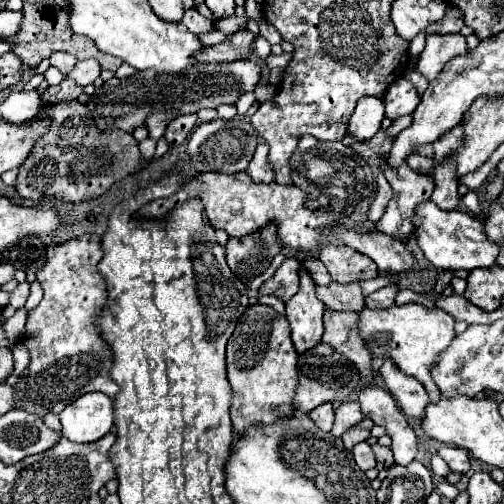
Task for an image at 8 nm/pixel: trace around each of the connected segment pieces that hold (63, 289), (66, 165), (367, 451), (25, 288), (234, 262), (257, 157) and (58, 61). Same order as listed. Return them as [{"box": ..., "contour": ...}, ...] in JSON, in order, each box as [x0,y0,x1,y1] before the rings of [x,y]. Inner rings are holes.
[{"box":[12,234,118,418],"contour":[[[84,234],[64,244],[48,246],[46,264],[36,272],[44,288],[44,298],[28,312],[26,332],[20,338],[30,352],[30,364],[12,386],[16,408],[44,418],[48,412],[60,414],[78,396],[88,392],[104,392],[110,398],[118,394],[118,384],[108,376],[112,364],[110,346],[102,342],[94,324],[94,314],[104,308],[106,300],[104,280],[96,270],[100,258],[98,234]]]},{"box":[16,114,140,206],"contour":[[[50,114],[50,128],[34,146],[34,152],[20,166],[16,190],[22,198],[48,206],[80,204],[100,198],[114,182],[132,174],[140,164],[138,142],[132,134],[122,130],[100,132],[94,122],[70,118],[56,122]],[[128,134],[128,136],[126,136]]]},{"box":[352,442,376,470],"contour":[[[360,442],[352,448],[352,454],[354,454],[354,460],[358,464],[360,470],[370,470],[376,466],[376,458],[374,458],[374,452],[370,448],[368,442]]]},{"box":[10,282,30,308],"contour":[[[28,282],[18,284],[18,286],[10,292],[10,306],[22,308],[24,302],[26,302],[26,298],[28,298],[28,294],[30,294],[30,284],[28,284]]]},{"box":[226,224,282,284],"contour":[[[274,224],[248,234],[242,240],[230,238],[226,244],[230,270],[248,284],[252,278],[260,276],[272,262],[272,258],[282,250],[278,238],[278,228]]]},{"box":[248,142,274,182],"contour":[[[264,142],[258,144],[248,166],[248,174],[254,178],[254,182],[274,182],[274,170],[268,162],[268,146]]]},{"box":[50,52,78,75],"contour":[[[54,52],[52,56],[50,56],[50,62],[58,68],[63,74],[68,75],[74,66],[76,66],[76,62],[78,60],[74,60],[74,56],[70,56],[70,54],[62,54],[62,52]]]}]

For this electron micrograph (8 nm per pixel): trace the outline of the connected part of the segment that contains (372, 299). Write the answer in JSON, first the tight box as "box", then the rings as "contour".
{"box":[366,286,398,308],"contour":[[[386,286],[382,290],[376,290],[374,294],[366,296],[366,306],[368,308],[390,308],[390,306],[394,306],[396,292],[398,292],[396,286]]]}

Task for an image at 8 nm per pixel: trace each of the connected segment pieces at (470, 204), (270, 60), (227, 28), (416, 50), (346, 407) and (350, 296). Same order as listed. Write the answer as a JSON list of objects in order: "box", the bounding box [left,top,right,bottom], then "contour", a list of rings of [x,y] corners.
[{"box":[462,192,486,222],"contour":[[[468,192],[468,194],[462,198],[462,202],[464,202],[464,204],[466,204],[466,208],[472,212],[472,216],[474,216],[474,218],[480,218],[482,222],[486,222],[486,214],[482,214],[480,198],[478,198],[478,194],[476,194],[476,192]]]},{"box":[265,52,292,69],"contour":[[[284,52],[278,56],[270,54],[265,61],[270,69],[273,69],[275,67],[284,68],[290,62],[291,58],[292,54]]]},{"box":[215,14,249,34],"contour":[[[233,14],[230,17],[224,18],[215,23],[215,28],[223,31],[226,34],[232,34],[238,30],[245,29],[246,24],[249,22],[249,18],[245,15],[236,16]]]},{"box":[409,32,426,57],"contour":[[[420,32],[411,42],[409,46],[409,55],[411,57],[419,57],[425,47],[426,33]]]},{"box":[332,398,366,436],"contour":[[[356,398],[342,402],[342,406],[338,406],[335,411],[334,428],[332,428],[334,436],[342,436],[348,428],[356,426],[356,424],[362,422],[364,418],[366,418],[366,416],[362,414],[360,404],[358,404]]]},{"box":[324,282,364,310],"contour":[[[330,282],[324,286],[324,304],[330,310],[362,310],[364,308],[364,294],[360,282],[338,284]]]}]

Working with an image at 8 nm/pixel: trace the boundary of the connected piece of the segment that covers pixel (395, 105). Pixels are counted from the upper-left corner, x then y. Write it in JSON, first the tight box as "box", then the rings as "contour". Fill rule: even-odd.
{"box":[384,78,420,120],"contour":[[[398,78],[388,90],[390,90],[390,94],[386,92],[384,104],[386,104],[386,116],[390,120],[396,120],[404,114],[412,114],[416,104],[420,102],[418,90],[406,78]]]}

